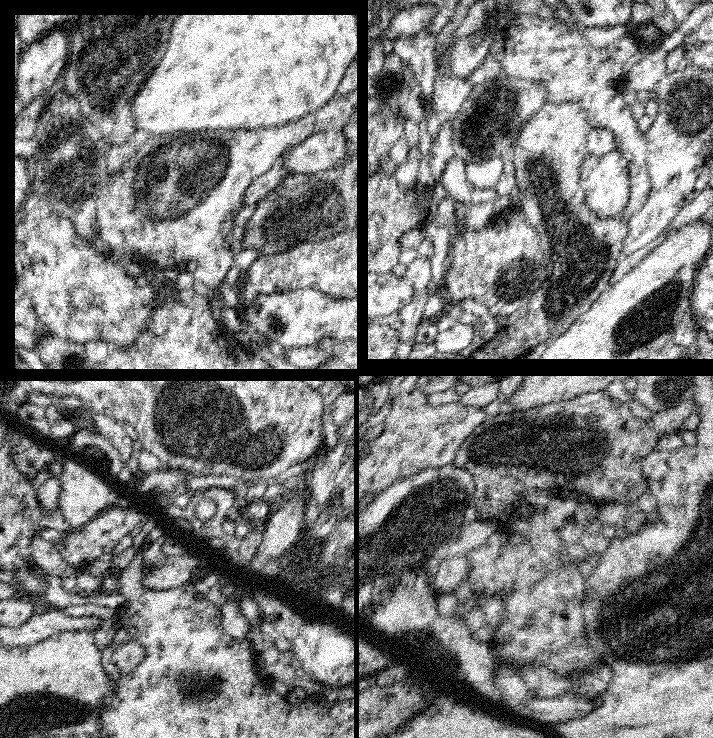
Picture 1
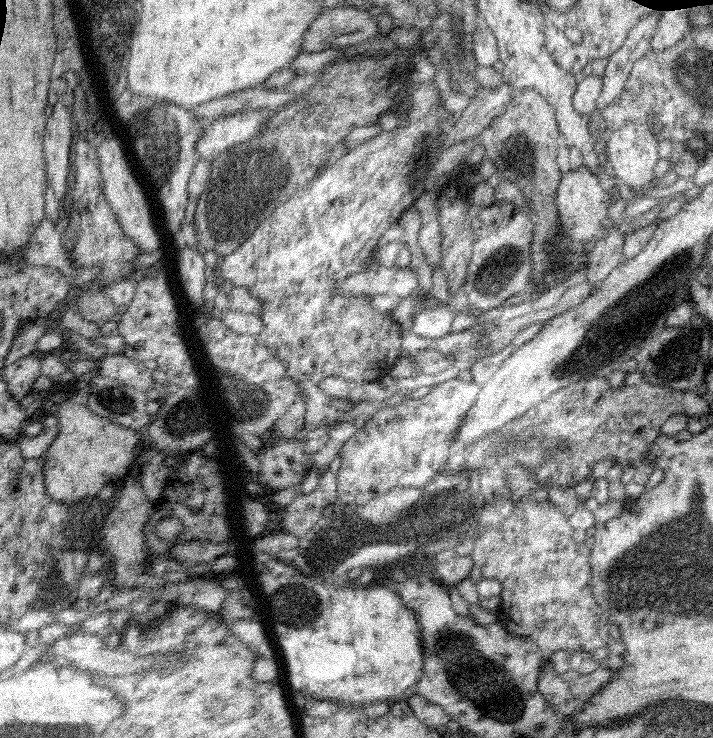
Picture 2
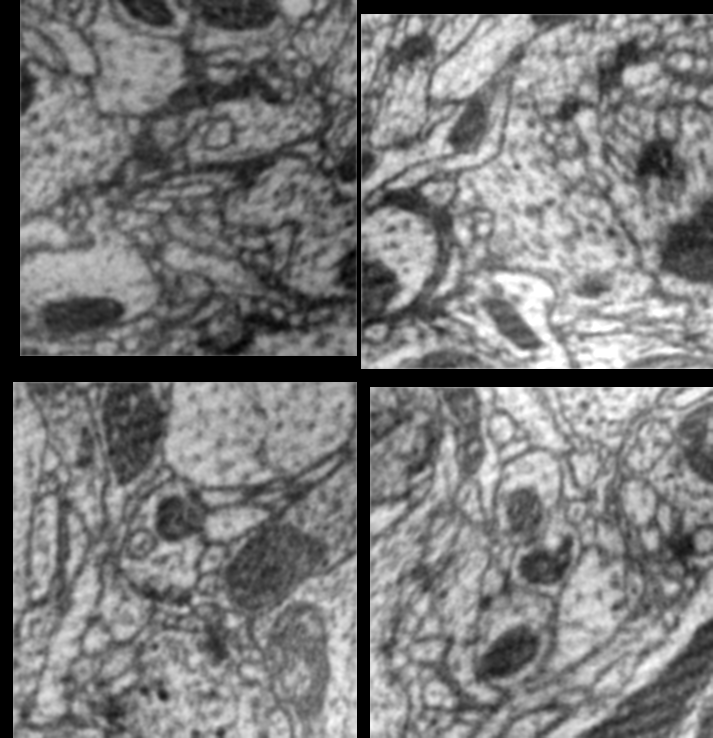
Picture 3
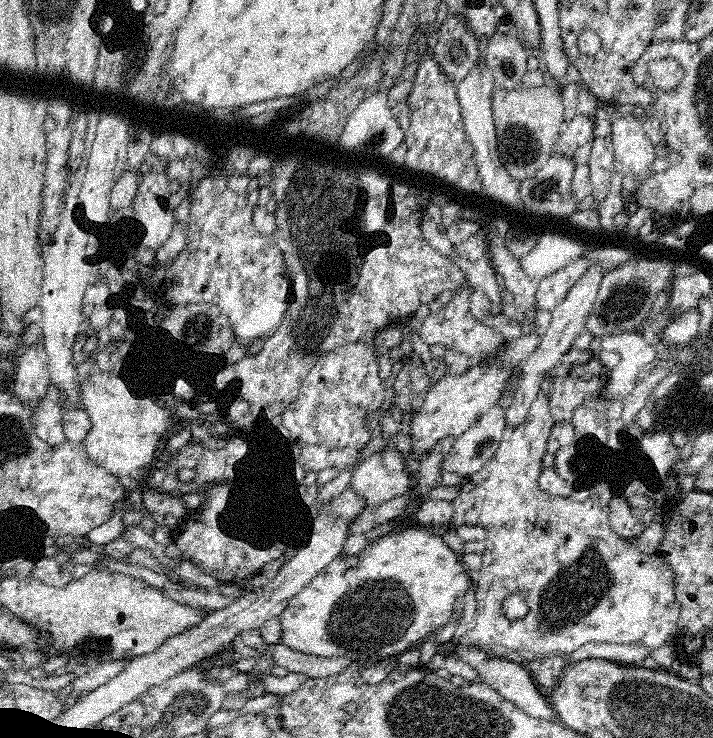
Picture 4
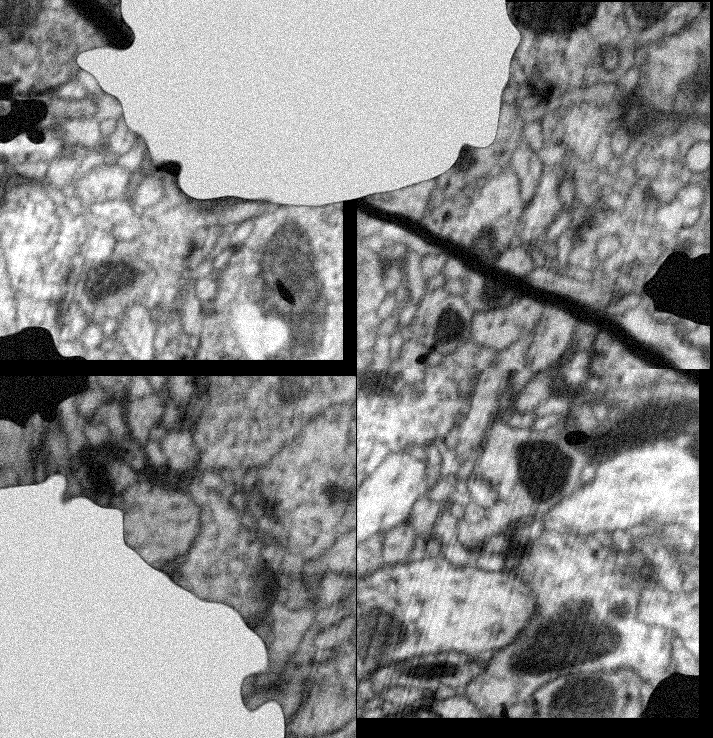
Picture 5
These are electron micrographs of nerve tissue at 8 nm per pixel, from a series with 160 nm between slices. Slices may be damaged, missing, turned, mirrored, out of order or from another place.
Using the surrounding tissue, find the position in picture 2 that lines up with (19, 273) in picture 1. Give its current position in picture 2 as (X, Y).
(58, 222)

